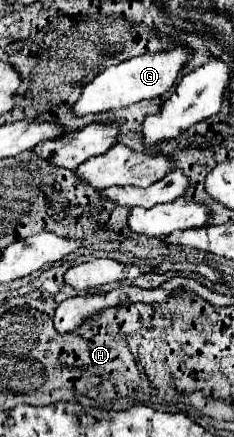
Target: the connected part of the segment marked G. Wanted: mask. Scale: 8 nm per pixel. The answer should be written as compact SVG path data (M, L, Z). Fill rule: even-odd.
M169 43L167 49L161 49L157 53L145 53L139 57L131 57L119 65L103 69L91 83L83 87L81 99L75 103L75 113L77 115L87 115L87 113L101 113L101 111L113 111L121 109L125 105L137 103L141 99L153 99L161 97L175 85L181 69L189 63L193 57L193 49L181 43Z

